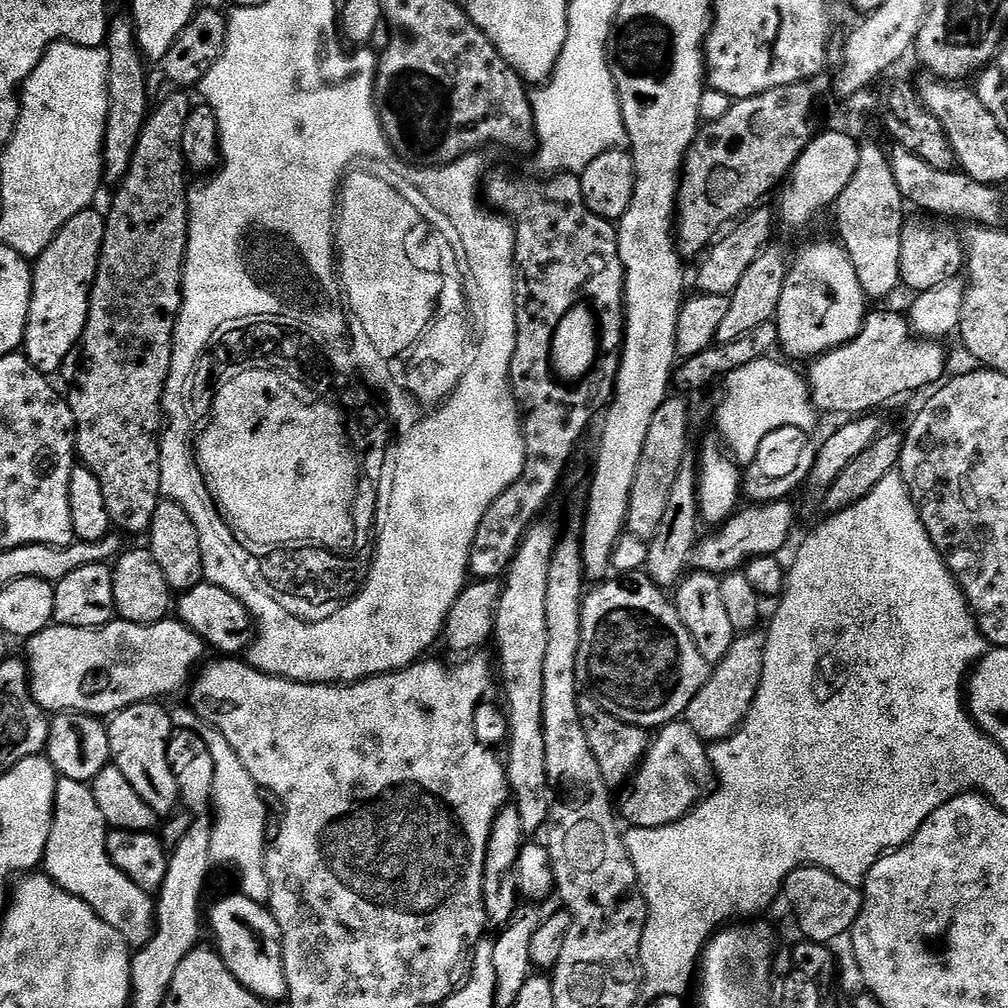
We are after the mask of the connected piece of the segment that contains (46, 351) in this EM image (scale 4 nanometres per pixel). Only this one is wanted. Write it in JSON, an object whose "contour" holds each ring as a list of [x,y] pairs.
{"contour":[[[90,207],[74,214],[74,218],[58,230],[43,254],[35,257],[30,314],[24,331],[22,354],[39,372],[59,373],[63,359],[83,341],[92,283],[104,241],[106,216],[103,211],[96,211],[95,207]]]}

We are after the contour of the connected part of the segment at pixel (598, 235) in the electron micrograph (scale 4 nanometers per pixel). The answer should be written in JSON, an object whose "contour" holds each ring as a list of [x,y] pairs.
{"contour":[[[489,171],[482,181],[482,196],[493,209],[499,210],[501,213],[507,214],[514,218],[514,227],[516,229],[516,342],[518,352],[521,357],[528,356],[534,352],[534,360],[540,372],[536,372],[532,376],[532,380],[536,385],[525,394],[524,400],[522,396],[522,427],[524,429],[524,469],[518,479],[515,480],[509,488],[498,498],[494,498],[494,502],[490,502],[490,506],[486,510],[486,514],[482,518],[482,522],[478,522],[478,530],[474,534],[474,542],[471,544],[471,554],[468,556],[469,573],[475,579],[490,580],[501,577],[509,565],[512,563],[513,557],[520,546],[521,540],[527,534],[529,528],[541,519],[540,516],[544,512],[544,507],[552,500],[552,495],[560,488],[560,479],[564,476],[564,471],[568,468],[568,463],[572,460],[572,455],[576,452],[576,443],[584,436],[584,431],[588,428],[588,423],[592,420],[592,415],[597,415],[601,408],[596,402],[588,396],[588,394],[564,394],[558,386],[556,380],[550,382],[550,370],[544,370],[549,367],[546,362],[546,350],[548,350],[548,342],[550,336],[554,334],[554,326],[558,324],[560,316],[566,312],[566,308],[574,302],[582,302],[582,310],[588,314],[590,324],[592,324],[592,340],[596,340],[596,330],[598,330],[598,340],[616,340],[623,345],[624,342],[624,267],[622,266],[622,258],[618,254],[618,238],[616,237],[618,228],[613,221],[603,220],[598,214],[594,214],[584,204],[584,195],[582,194],[582,186],[580,185],[580,177],[576,174],[560,174],[555,177],[553,184],[543,184],[540,180],[527,180],[524,176],[515,176],[512,172],[492,172]]]}

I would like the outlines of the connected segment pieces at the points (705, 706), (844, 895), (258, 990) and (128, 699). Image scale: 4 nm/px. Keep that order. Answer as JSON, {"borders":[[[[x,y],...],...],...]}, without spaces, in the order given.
{"borders":[[[[760,630],[737,635],[726,653],[726,658],[715,664],[709,671],[708,680],[702,690],[694,694],[694,702],[690,702],[690,706],[684,711],[683,719],[690,726],[690,730],[698,734],[700,740],[727,740],[748,717],[748,711],[752,708],[754,698],[758,694],[758,686],[762,682],[764,637],[765,633]]],[[[811,866],[795,868],[788,875],[782,896],[783,899],[788,899],[788,904],[796,915],[796,924],[804,935],[803,939],[821,946],[828,946],[831,940],[836,940],[839,936],[847,937],[864,905],[861,889],[846,886],[846,882],[834,878],[834,874],[825,868]]],[[[243,894],[236,896],[224,896],[212,908],[212,932],[216,935],[215,947],[220,953],[220,957],[226,962],[230,974],[238,978],[242,986],[246,986],[248,992],[252,992],[265,1002],[271,1000],[283,1001],[288,995],[288,983],[284,973],[284,955],[280,945],[280,927],[272,916],[271,911],[264,904],[259,904]]],[[[117,618],[101,628],[75,628],[53,623],[38,634],[27,637],[26,644],[30,687],[38,706],[49,714],[81,712],[97,718],[111,718],[132,704],[156,702],[161,699],[159,696],[172,696],[183,688],[185,691],[194,673],[201,667],[206,653],[204,641],[176,618],[153,624],[135,624]]]]}

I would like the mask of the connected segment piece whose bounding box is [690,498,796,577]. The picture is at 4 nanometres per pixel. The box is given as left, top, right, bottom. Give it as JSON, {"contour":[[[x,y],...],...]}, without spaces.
{"contour":[[[791,499],[771,500],[765,504],[749,503],[748,508],[741,507],[734,515],[723,524],[719,525],[708,537],[701,539],[696,547],[692,549],[690,561],[693,569],[710,572],[713,576],[723,577],[729,572],[743,569],[750,560],[757,560],[759,556],[776,556],[788,544],[792,536],[792,527],[796,524],[796,508],[792,505]]]}

